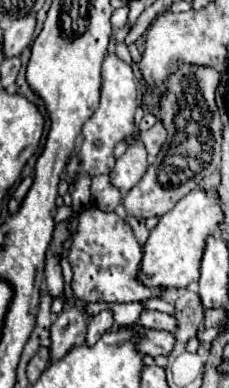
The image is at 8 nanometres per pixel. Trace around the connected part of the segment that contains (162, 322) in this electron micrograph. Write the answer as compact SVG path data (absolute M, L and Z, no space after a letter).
M148 309L140 313L138 323L148 325L150 329L164 329L164 331L172 331L176 327L176 319L172 315L166 315L160 311L148 311Z

